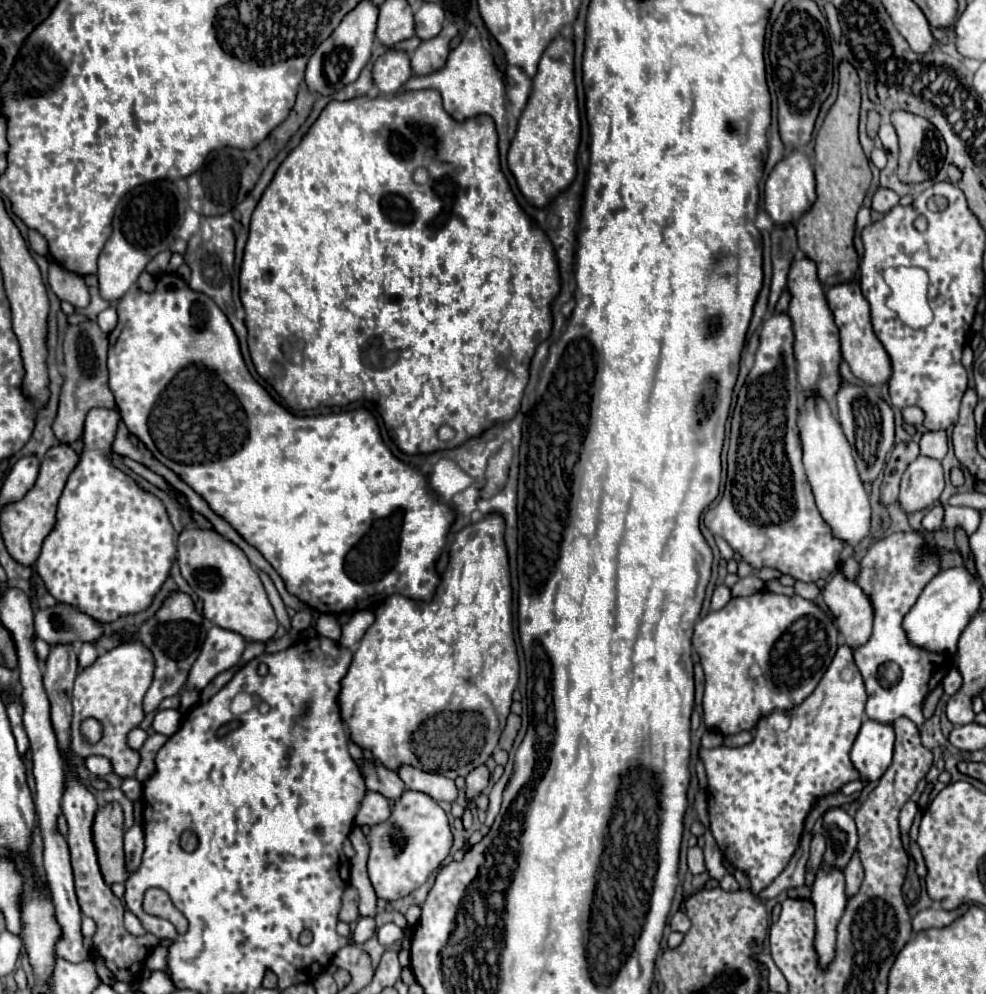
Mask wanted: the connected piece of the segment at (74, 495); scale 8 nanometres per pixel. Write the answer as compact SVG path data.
M114 407L114 409L90 409L90 413L86 415L84 433L82 433L82 443L84 443L84 447L82 447L82 453L80 453L80 461L78 461L76 469L70 473L70 477L68 477L68 483L66 483L66 487L64 487L64 493L62 493L62 497L60 497L60 501L58 501L54 529L48 533L48 537L46 537L44 545L42 545L42 553L40 553L38 561L36 561L36 571L38 571L40 579L44 581L46 591L48 591L56 601L70 603L70 605L78 607L80 611L88 613L90 617L94 617L94 619L100 621L100 623L114 623L114 621L118 621L118 619L124 617L124 615L136 615L136 613L140 613L140 611L146 611L146 609L152 605L154 595L160 591L160 587L162 587L164 581L168 579L170 569L172 569L172 563L176 561L176 543L174 543L176 531L174 531L174 527L172 527L172 523L170 523L170 519L168 519L168 513L166 513L164 503L162 503L156 495L144 491L134 479L130 479L126 473L122 473L120 469L116 469L116 467L112 465L110 455L112 455L112 443L114 443L116 431L118 431L118 423L120 423L120 413L118 413L116 407Z

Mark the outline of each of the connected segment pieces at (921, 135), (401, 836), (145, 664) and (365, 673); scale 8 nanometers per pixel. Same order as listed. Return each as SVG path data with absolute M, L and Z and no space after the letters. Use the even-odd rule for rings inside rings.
M896 109L894 113L890 113L890 119L892 119L892 125L900 139L900 159L898 159L900 181L920 183L926 179L934 179L936 173L940 171L940 167L944 163L944 155L946 155L946 143L942 141L942 135L938 133L938 129L934 129L934 125L930 125L930 121L926 121L924 117L906 113L902 109Z
M406 791L392 807L388 821L378 823L370 829L370 857L368 857L368 877L380 899L396 901L418 889L430 873L434 873L440 863L448 857L452 847L452 831L448 817L438 807L438 803L418 791Z
M128 641L118 645L112 651L106 651L100 655L92 667L78 671L76 683L74 683L74 721L72 721L72 751L80 757L88 755L102 755L110 759L112 773L126 779L134 777L136 767L140 763L140 753L130 749L126 743L126 735L130 729L138 727L142 721L142 699L146 689L152 683L154 673L154 657L146 645L140 641ZM94 717L102 725L102 739L94 745L86 743L80 733L80 725L84 719Z
M488 515L464 527L450 549L450 563L430 603L390 595L376 611L376 621L364 633L352 665L342 679L338 705L350 741L368 749L386 769L412 765L456 779L486 763L500 739L500 729L518 685L518 653L512 633L512 587L504 545L504 519Z

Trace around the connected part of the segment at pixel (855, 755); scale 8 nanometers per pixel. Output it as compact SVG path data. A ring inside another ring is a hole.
M864 721L850 749L850 761L862 781L878 781L892 763L894 729L892 725Z

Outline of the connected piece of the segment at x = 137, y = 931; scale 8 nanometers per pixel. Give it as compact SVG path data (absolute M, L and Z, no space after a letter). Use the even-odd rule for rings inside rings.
M130 911L124 913L124 927L126 927L128 933L132 933L132 935L136 935L136 937L140 937L140 935L146 933L144 927L142 927L142 923L138 921L138 917L136 917L134 913L130 913Z

